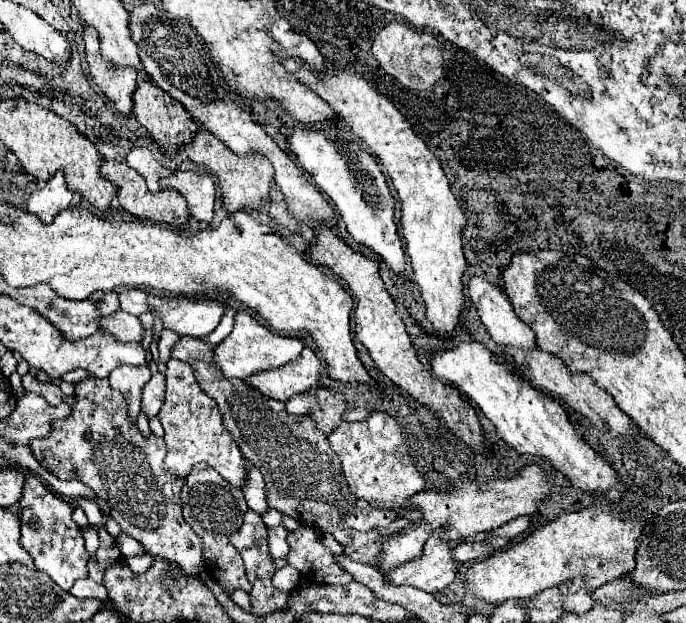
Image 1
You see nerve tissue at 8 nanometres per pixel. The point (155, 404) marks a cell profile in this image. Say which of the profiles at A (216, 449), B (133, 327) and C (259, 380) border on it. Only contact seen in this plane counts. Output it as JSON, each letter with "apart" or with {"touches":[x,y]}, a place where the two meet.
{"A":{"touches":[164,395]},"B":"apart","C":"apart"}

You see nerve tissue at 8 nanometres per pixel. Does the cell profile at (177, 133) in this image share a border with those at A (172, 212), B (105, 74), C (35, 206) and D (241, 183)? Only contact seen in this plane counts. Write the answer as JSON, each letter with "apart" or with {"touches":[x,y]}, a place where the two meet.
{"A":"apart","B":{"touches":[133,92]},"C":"apart","D":{"touches":[192,138]}}

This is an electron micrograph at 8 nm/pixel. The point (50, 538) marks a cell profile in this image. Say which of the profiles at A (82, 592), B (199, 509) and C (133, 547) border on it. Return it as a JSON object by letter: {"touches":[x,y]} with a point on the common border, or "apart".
{"A":{"touches":[76,580]},"B":"apart","C":"apart"}

